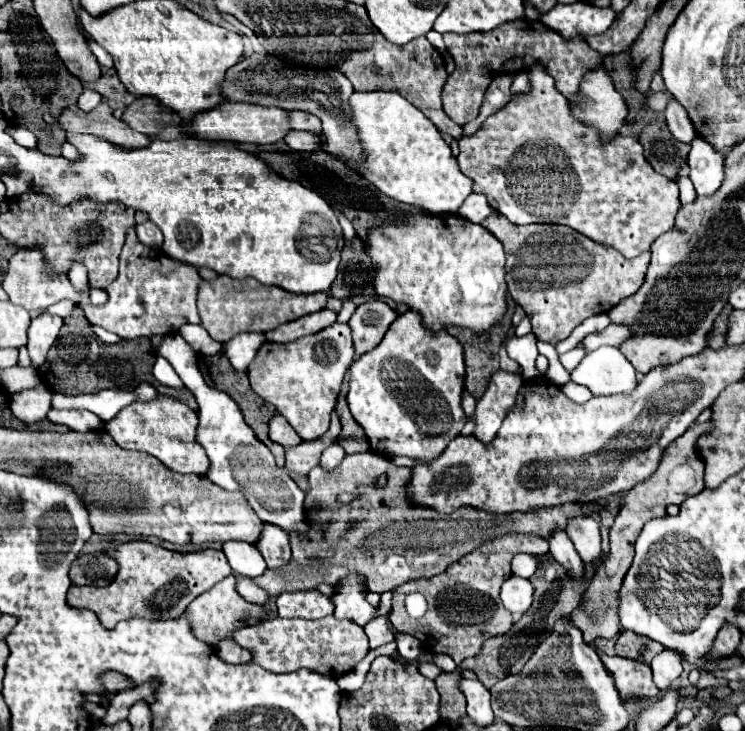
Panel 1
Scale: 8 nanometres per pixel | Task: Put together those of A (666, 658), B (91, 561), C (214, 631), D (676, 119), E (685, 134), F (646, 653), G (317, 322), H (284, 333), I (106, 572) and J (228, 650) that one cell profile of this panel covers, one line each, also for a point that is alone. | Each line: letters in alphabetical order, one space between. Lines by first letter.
A
B I
C
D E
F
G H
J

